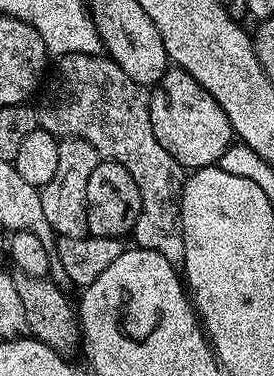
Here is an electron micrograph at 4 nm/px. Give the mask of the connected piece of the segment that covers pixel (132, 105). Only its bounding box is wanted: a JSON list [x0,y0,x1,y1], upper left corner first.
[37,53,186,265]

